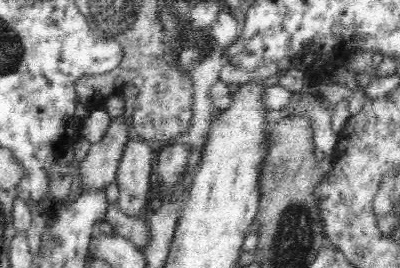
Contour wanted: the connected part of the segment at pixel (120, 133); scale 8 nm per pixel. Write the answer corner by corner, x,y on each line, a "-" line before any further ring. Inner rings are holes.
121,115
117,119
113,118
107,130
105,138
93,143
88,154
78,165
81,187
94,187
95,191
103,191
116,180
125,144
131,141
125,117

